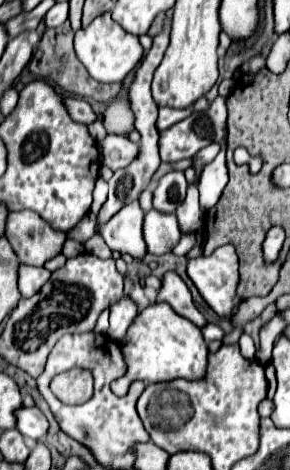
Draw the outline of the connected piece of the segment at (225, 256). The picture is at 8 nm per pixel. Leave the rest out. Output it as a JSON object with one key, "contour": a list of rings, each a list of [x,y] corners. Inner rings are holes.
{"contour":[[[231,245],[219,247],[209,257],[197,257],[187,263],[187,275],[201,297],[219,317],[231,317],[231,309],[241,303],[235,295],[239,283],[237,255]]]}

